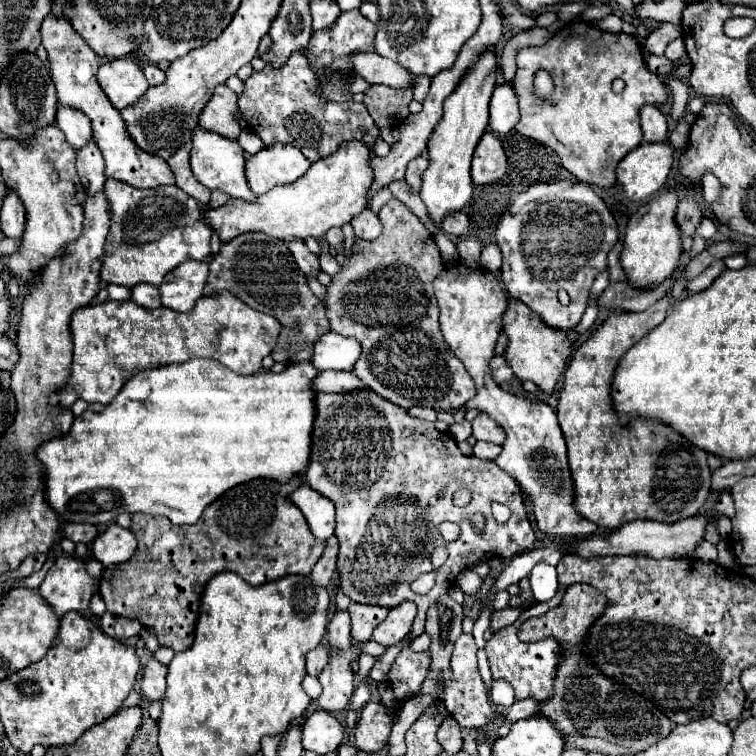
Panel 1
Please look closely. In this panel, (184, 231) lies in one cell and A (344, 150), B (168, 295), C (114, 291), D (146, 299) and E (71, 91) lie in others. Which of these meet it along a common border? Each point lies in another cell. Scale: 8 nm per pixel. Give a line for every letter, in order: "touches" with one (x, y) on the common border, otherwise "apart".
A: touches (207, 221)
B: touches (179, 265)
C: touches (120, 285)
D: touches (146, 283)
E: touches (139, 187)

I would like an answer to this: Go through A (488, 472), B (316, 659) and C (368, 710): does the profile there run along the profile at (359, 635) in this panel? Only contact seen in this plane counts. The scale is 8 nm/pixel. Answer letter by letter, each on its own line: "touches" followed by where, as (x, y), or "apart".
A: touches (370, 604)
B: apart
C: apart

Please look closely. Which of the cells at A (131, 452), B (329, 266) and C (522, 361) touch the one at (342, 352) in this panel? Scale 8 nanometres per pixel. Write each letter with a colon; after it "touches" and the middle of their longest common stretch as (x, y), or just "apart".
A: touches (313, 365)
B: apart
C: apart

